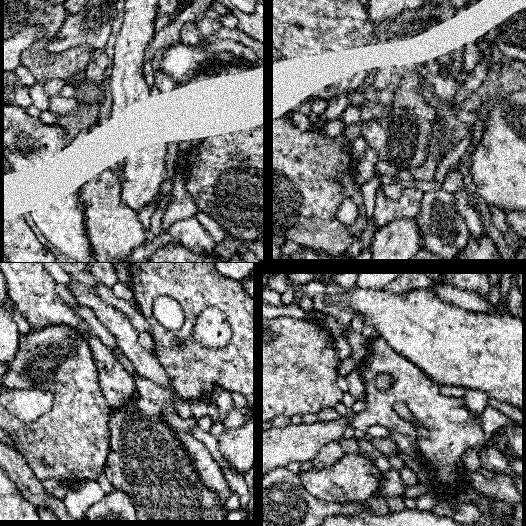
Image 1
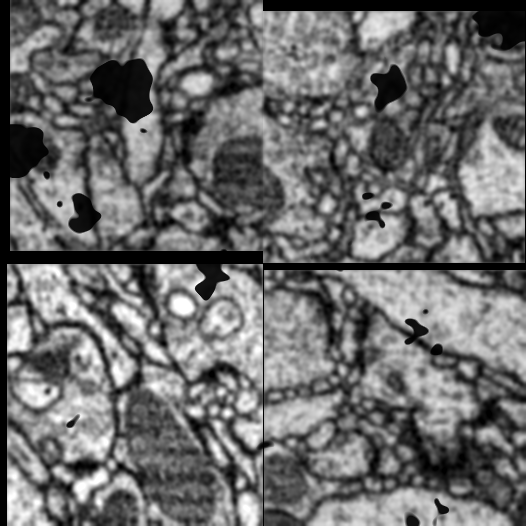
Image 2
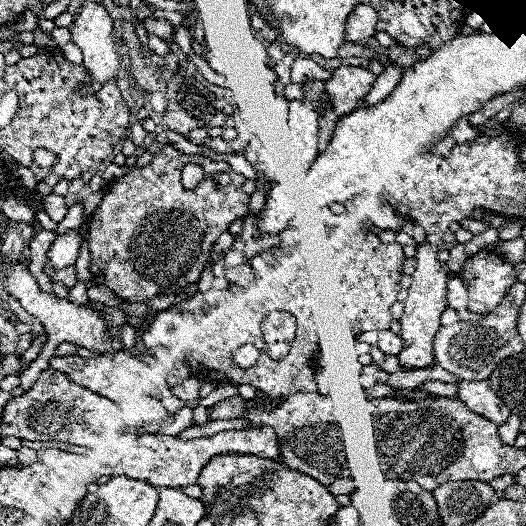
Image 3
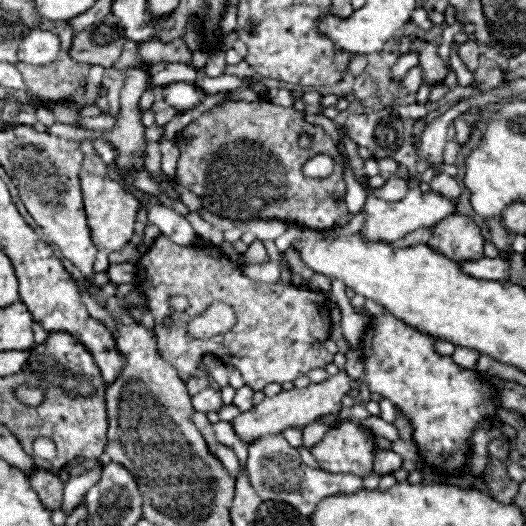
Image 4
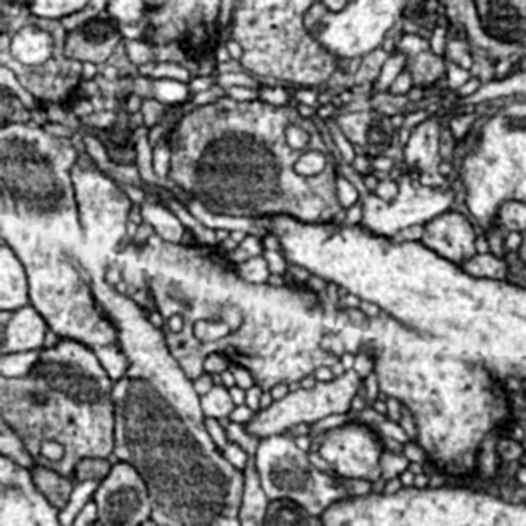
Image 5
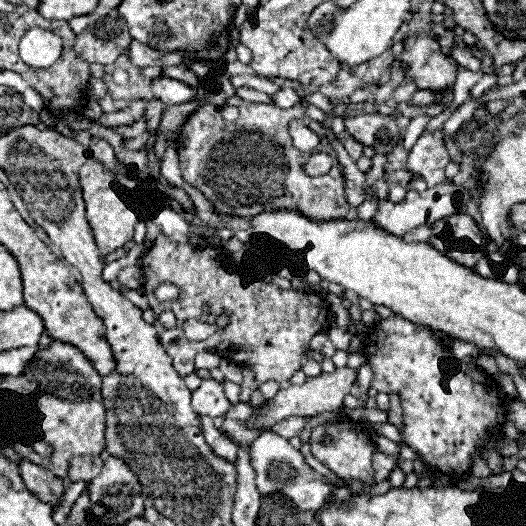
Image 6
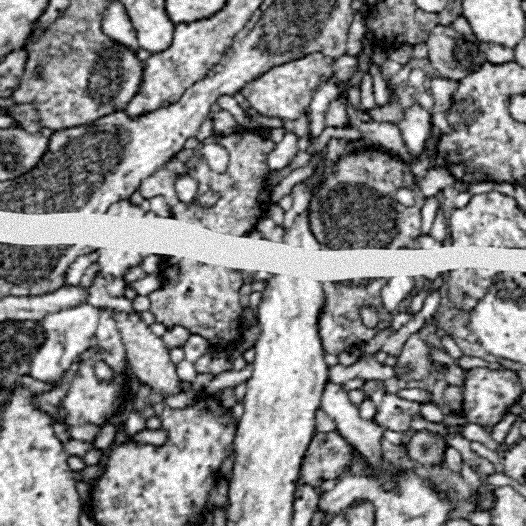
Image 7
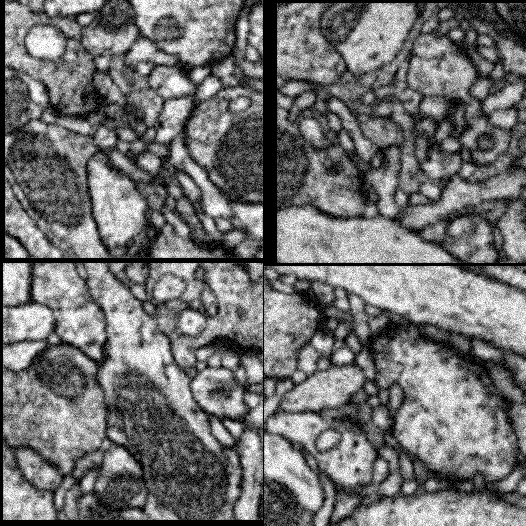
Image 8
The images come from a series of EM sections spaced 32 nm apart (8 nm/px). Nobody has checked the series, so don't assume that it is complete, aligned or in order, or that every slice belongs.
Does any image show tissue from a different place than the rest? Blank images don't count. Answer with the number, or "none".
none

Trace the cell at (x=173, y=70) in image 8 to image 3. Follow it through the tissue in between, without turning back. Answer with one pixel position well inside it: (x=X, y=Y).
(x=66, y=250)

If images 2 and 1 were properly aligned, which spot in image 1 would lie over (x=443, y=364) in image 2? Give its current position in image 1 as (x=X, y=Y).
(x=450, y=393)

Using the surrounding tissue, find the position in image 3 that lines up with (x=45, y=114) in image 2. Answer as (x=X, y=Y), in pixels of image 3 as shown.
(x=15, y=394)

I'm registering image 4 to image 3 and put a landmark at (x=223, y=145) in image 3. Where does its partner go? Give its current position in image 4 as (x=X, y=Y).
(x=363, y=180)

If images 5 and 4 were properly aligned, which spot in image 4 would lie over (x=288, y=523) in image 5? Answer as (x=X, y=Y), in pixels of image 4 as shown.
(x=280, y=521)

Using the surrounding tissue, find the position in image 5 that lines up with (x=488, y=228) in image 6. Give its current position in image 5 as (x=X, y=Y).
(x=480, y=226)

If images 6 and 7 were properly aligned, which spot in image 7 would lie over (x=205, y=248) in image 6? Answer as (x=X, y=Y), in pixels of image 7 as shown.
(x=268, y=190)

